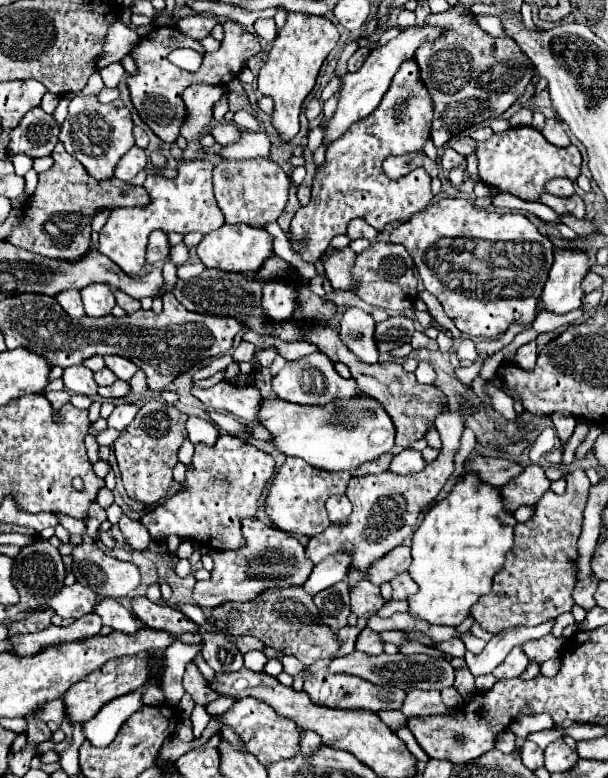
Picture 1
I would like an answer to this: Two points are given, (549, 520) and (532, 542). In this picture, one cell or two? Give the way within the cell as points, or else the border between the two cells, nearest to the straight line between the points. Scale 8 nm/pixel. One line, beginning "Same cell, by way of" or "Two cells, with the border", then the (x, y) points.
Same cell, by way of (538, 529)

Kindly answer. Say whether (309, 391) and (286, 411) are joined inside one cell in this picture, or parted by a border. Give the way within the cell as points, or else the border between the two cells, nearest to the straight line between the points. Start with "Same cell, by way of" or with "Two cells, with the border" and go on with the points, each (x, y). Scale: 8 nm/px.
Two cells, with the border (276, 397), (282, 398), (283, 400), (288, 400), (289, 402), (294, 402), (295, 404), (304, 405), (324, 406), (325, 404), (333, 403)

